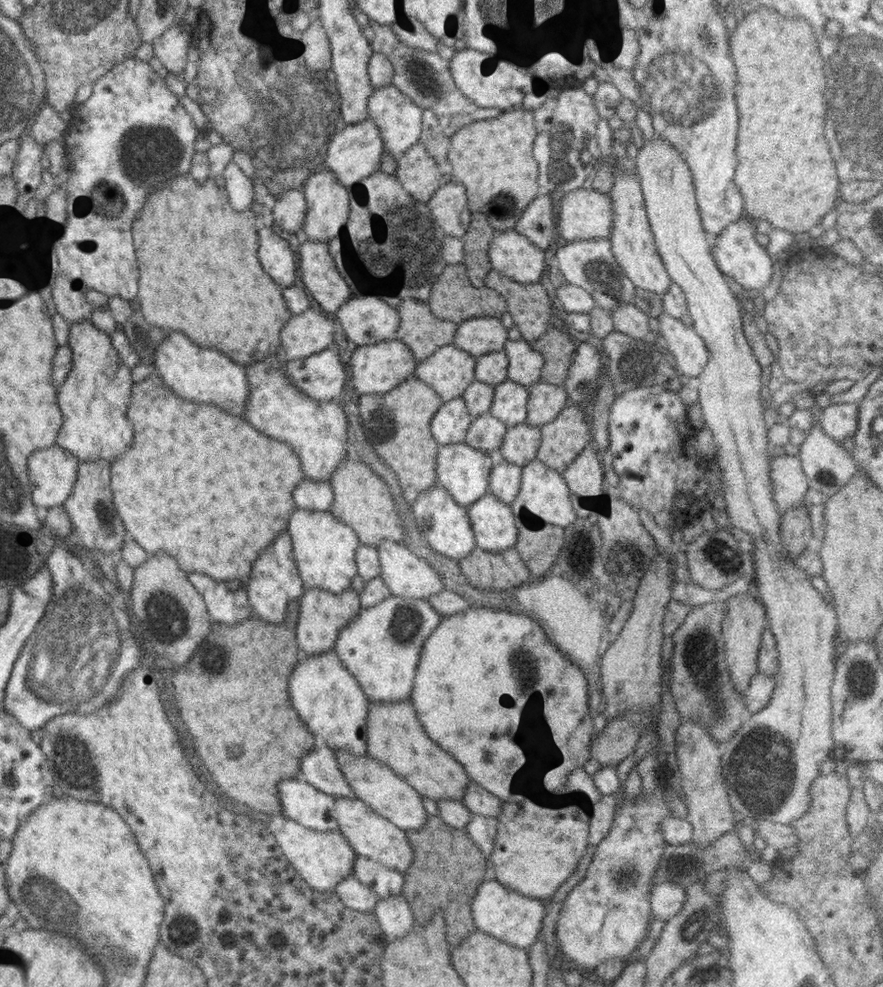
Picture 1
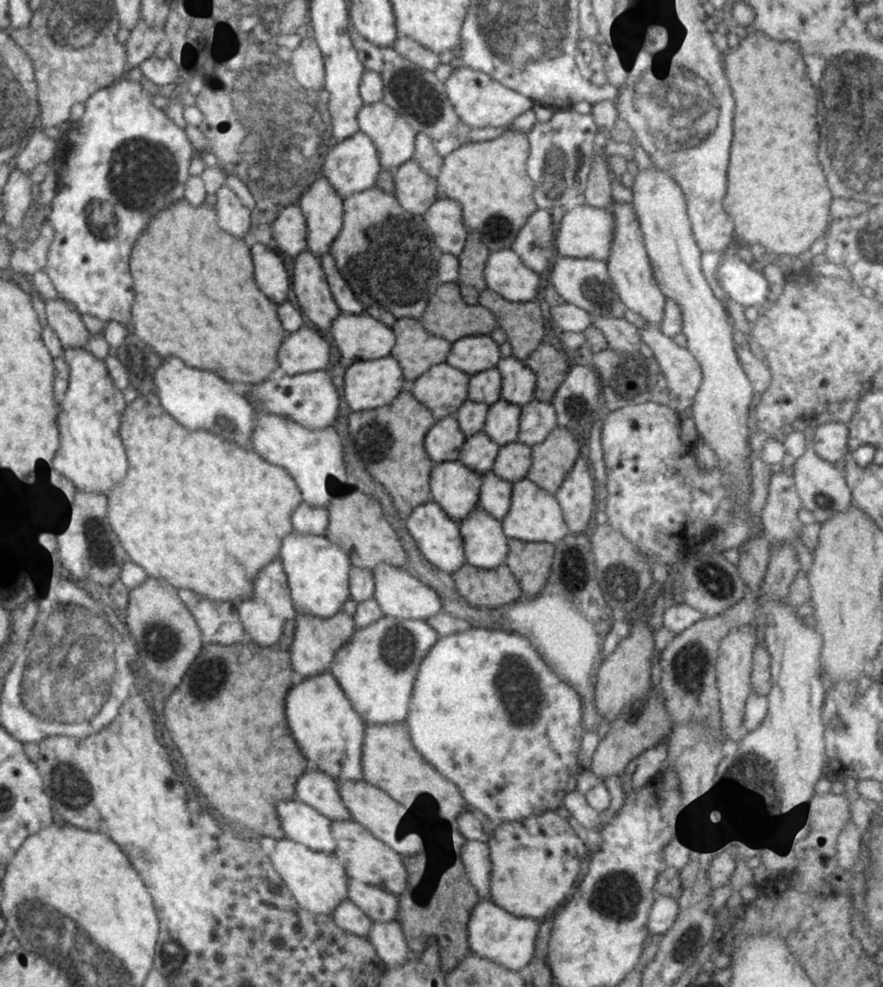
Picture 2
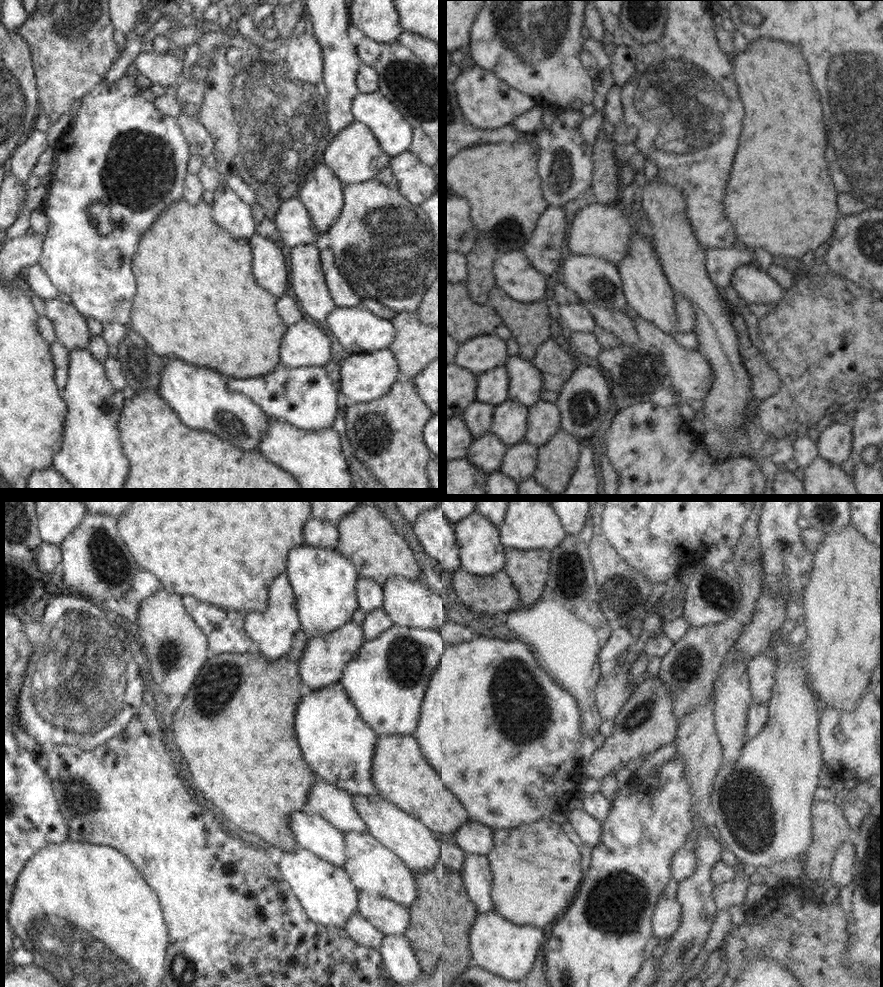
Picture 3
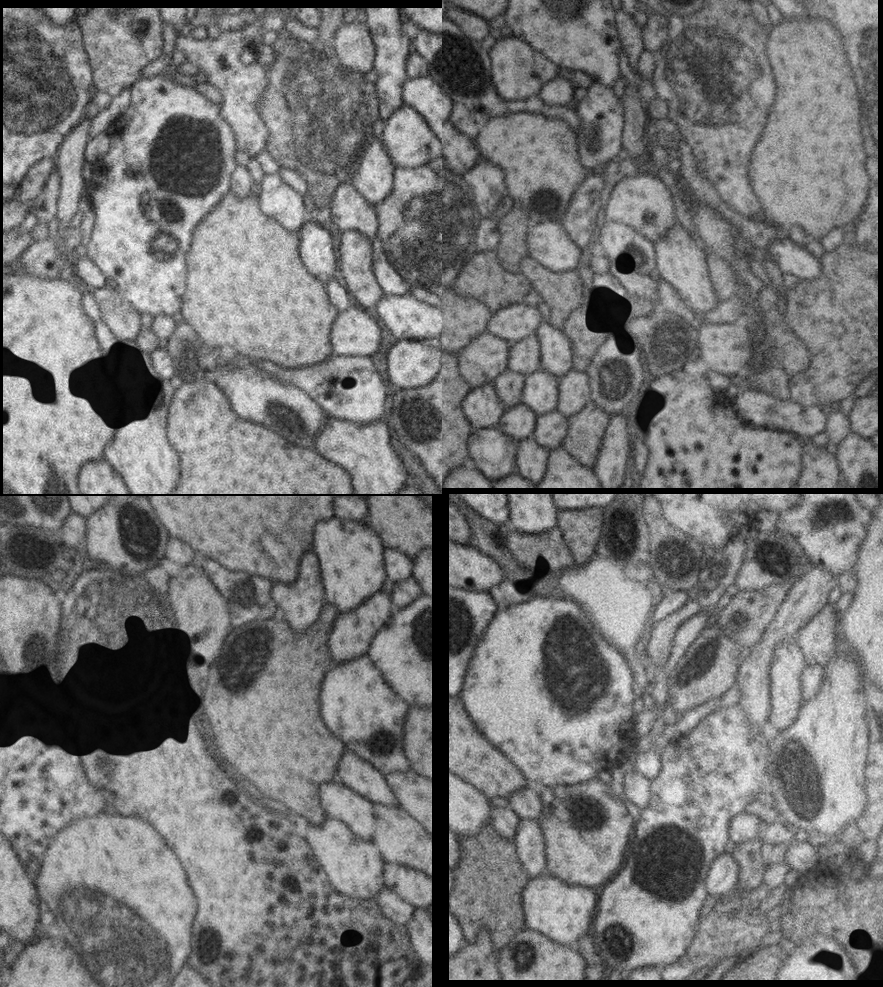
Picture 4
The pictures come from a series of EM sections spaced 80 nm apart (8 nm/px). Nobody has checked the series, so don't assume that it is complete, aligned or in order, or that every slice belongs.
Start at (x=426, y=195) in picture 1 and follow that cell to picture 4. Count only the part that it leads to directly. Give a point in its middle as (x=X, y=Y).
(x=460, y=153)

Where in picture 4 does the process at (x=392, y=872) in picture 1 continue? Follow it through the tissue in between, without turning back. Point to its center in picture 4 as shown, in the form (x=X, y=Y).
(x=415, y=888)

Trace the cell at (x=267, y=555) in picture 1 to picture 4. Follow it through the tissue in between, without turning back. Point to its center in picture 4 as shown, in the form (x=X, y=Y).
(x=302, y=601)

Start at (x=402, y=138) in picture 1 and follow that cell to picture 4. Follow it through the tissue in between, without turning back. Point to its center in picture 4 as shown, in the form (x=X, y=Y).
(x=422, y=93)

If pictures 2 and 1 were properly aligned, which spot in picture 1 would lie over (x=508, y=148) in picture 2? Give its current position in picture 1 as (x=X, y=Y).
(x=516, y=129)

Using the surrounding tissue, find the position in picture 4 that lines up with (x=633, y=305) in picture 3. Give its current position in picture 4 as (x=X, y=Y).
(x=663, y=275)

